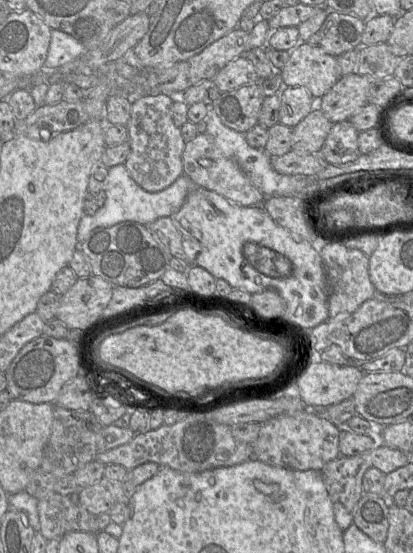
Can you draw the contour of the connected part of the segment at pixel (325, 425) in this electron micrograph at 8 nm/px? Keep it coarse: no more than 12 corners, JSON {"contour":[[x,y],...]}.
{"contour":[[319,412],[260,424],[251,459],[321,471],[341,428]]}

